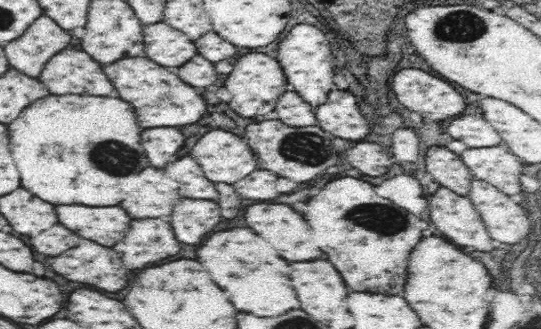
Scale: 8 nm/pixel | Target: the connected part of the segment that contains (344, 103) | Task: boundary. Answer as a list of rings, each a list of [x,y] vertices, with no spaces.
[[[335,89],[329,93],[325,105],[315,109],[319,119],[319,127],[333,137],[341,137],[347,141],[359,141],[369,133],[369,123],[361,115],[355,97],[349,91]]]

